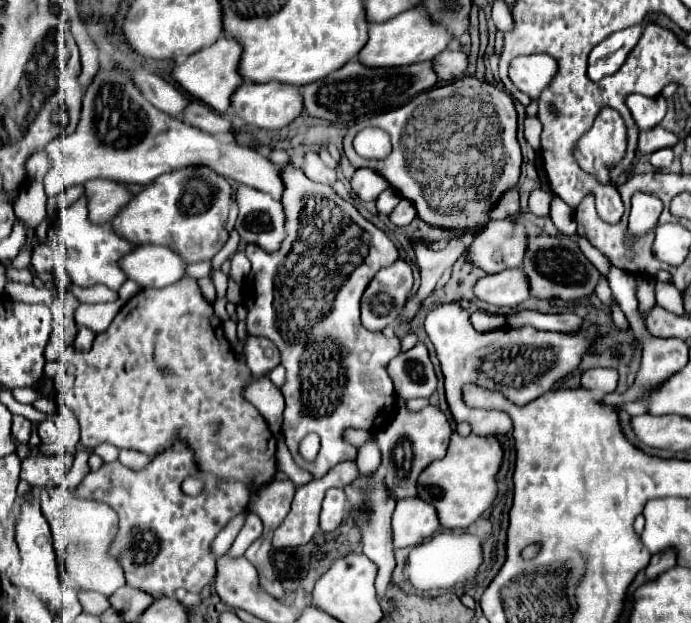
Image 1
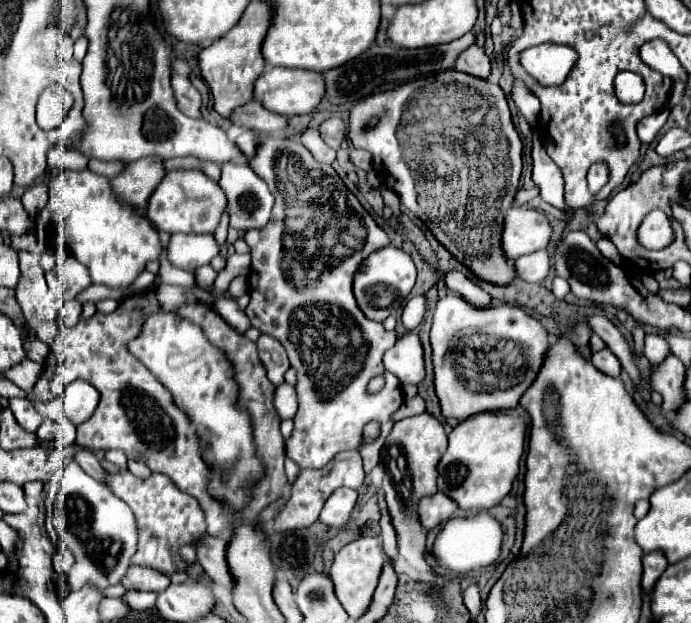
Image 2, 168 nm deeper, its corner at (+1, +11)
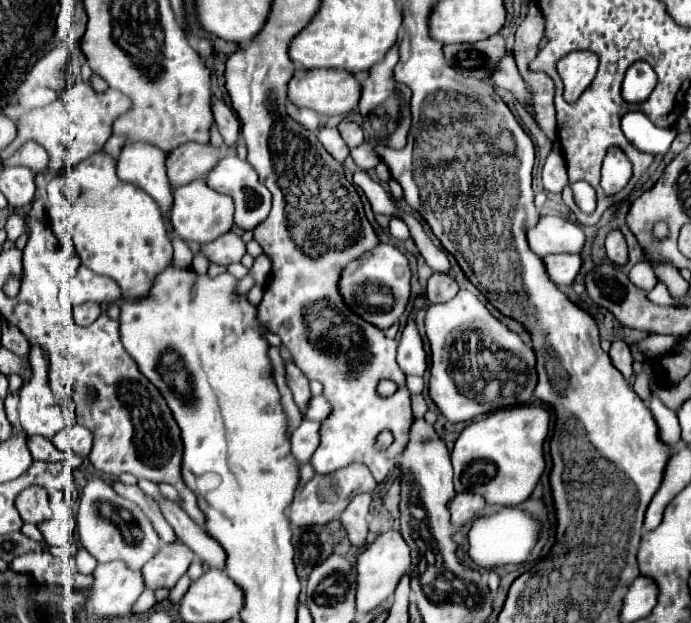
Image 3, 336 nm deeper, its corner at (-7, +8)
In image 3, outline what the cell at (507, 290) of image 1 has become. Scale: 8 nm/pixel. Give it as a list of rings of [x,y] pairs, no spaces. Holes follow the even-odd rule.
[[[576,253],[576,255],[548,255],[548,257],[544,257],[544,263],[546,263],[550,279],[554,279],[556,285],[572,285],[576,275],[582,269],[584,259],[580,253]]]

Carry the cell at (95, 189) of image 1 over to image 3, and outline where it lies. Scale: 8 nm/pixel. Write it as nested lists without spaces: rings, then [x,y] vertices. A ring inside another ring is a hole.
[[[184,143],[176,147],[168,159],[168,177],[172,187],[186,185],[194,179],[204,177],[222,157],[226,157],[228,147],[214,147],[210,143]]]

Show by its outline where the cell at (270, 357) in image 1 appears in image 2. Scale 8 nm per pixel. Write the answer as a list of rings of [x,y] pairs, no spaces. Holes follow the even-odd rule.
[[[262,334],[256,340],[256,348],[258,348],[258,358],[268,374],[268,380],[272,384],[282,384],[284,372],[290,368],[290,362],[288,362],[288,356],[286,356],[286,350],[282,348],[282,344],[276,338]]]

